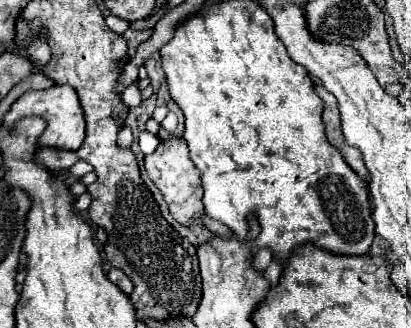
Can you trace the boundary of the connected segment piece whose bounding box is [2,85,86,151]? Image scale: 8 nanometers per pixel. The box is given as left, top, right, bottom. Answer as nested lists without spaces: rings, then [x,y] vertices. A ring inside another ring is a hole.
[[[52,85],[52,87],[42,89],[42,91],[24,93],[10,107],[10,111],[2,117],[2,127],[12,129],[14,121],[20,121],[22,117],[30,117],[30,115],[40,115],[46,121],[46,129],[38,137],[38,145],[44,145],[44,147],[48,145],[48,147],[66,149],[66,151],[76,151],[82,145],[86,123],[84,123],[84,113],[82,113],[78,95],[76,95],[76,91],[70,85]]]

